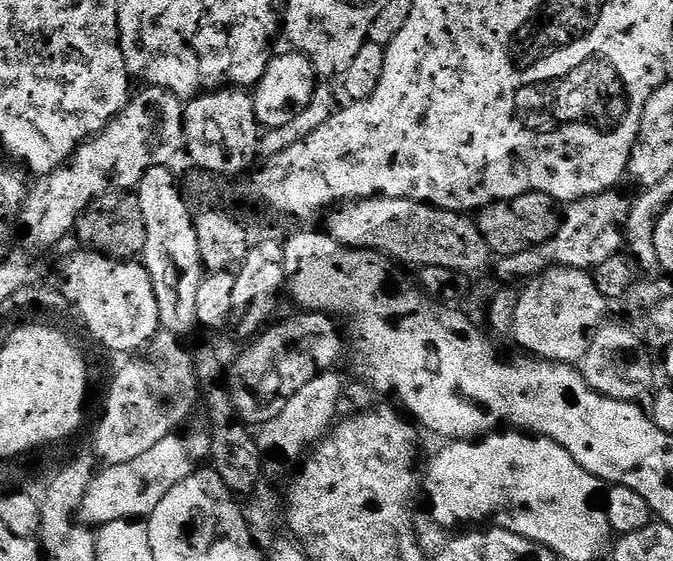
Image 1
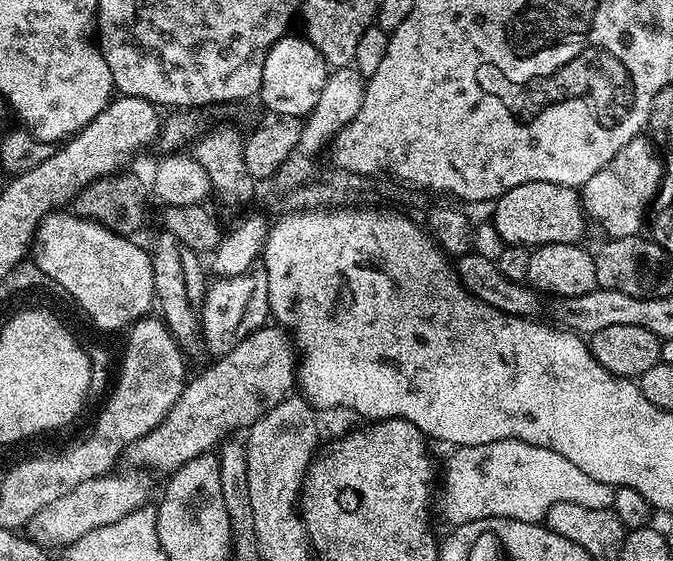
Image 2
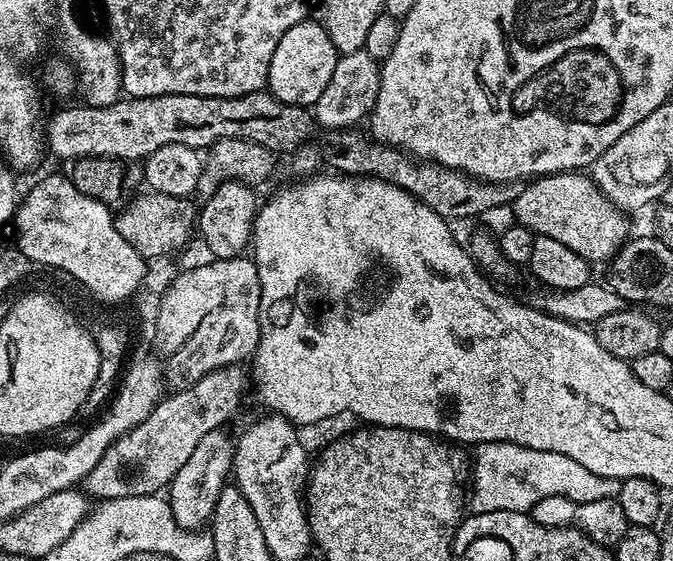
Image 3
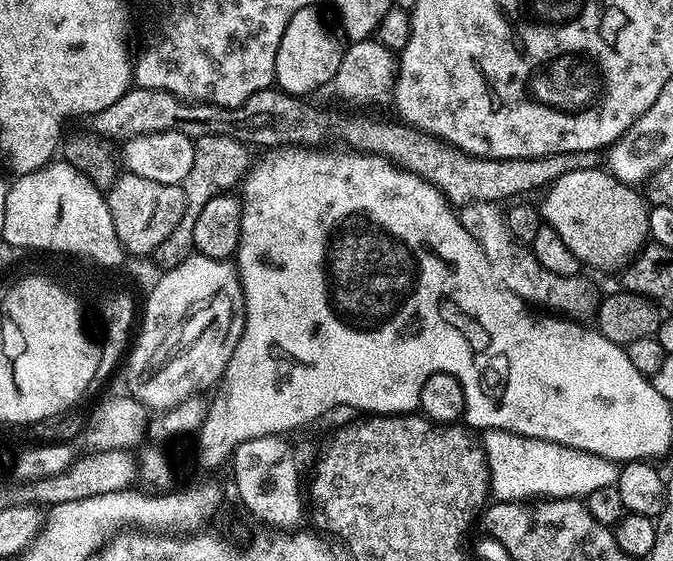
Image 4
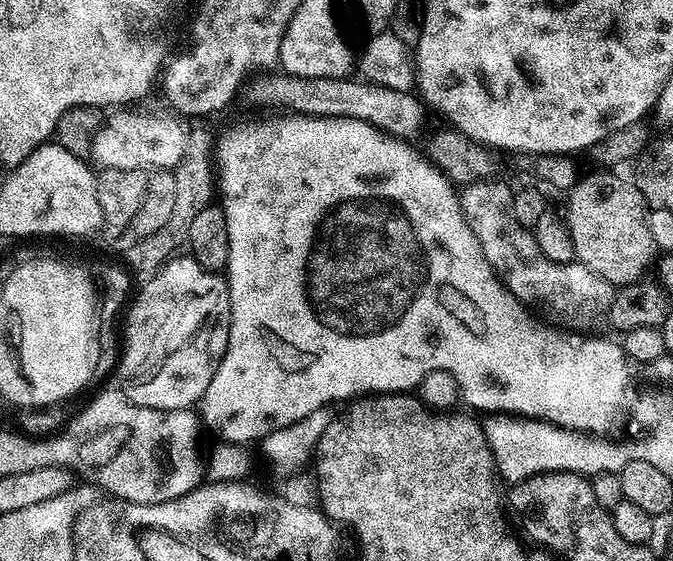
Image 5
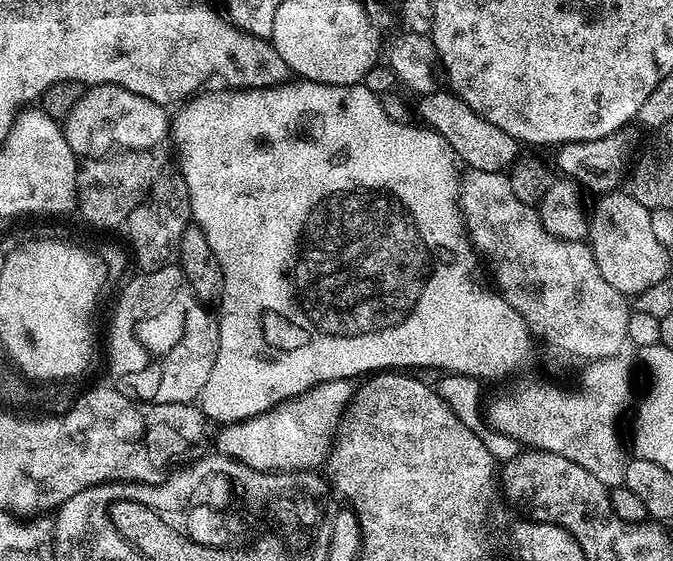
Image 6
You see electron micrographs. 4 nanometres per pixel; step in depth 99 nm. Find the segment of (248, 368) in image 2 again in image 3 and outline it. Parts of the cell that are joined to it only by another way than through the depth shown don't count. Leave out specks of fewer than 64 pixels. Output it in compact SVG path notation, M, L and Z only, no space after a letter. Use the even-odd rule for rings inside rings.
M229 366L206 374L201 380L188 385L187 388L173 391L171 393L173 396L165 395L137 428L117 438L108 447L106 454L102 454L102 458L94 466L94 470L90 470L90 474L86 474L86 478L82 482L83 491L95 501L101 502L132 495L154 496L161 490L167 489L171 485L172 479L178 474L178 470L182 470L182 466L190 458L190 454L194 454L198 442L202 442L202 438L206 438L206 434L223 429L224 423L239 410L240 403L244 400L244 391L247 388L249 391L250 380L245 369L243 372L240 366Z

